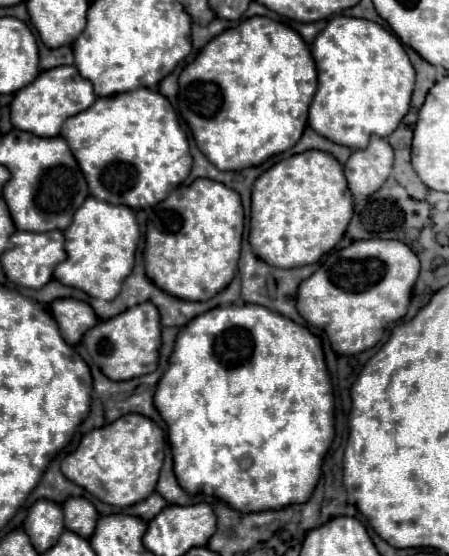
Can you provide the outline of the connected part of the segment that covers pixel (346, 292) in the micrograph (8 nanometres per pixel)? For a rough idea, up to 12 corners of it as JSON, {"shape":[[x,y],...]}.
{"shape":[[354,241],[300,283],[296,309],[336,353],[406,315],[418,257]]}

